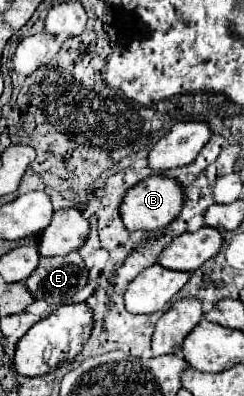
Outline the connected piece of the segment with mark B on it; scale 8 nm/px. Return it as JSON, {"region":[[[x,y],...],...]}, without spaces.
{"region":[[[153,174],[127,190],[121,202],[121,218],[129,230],[159,230],[171,224],[181,214],[183,204],[185,194],[181,182],[163,174]]]}

